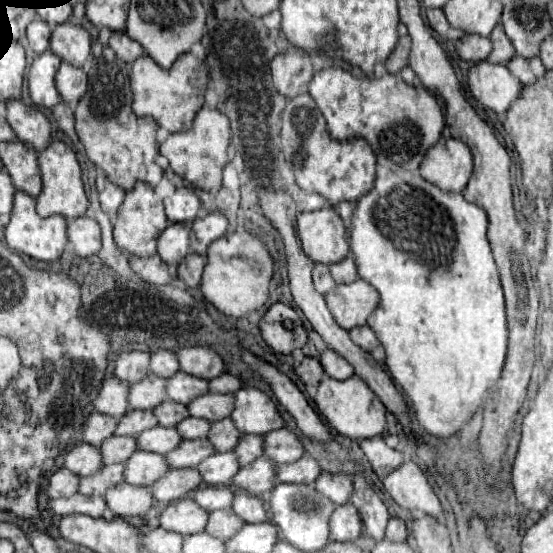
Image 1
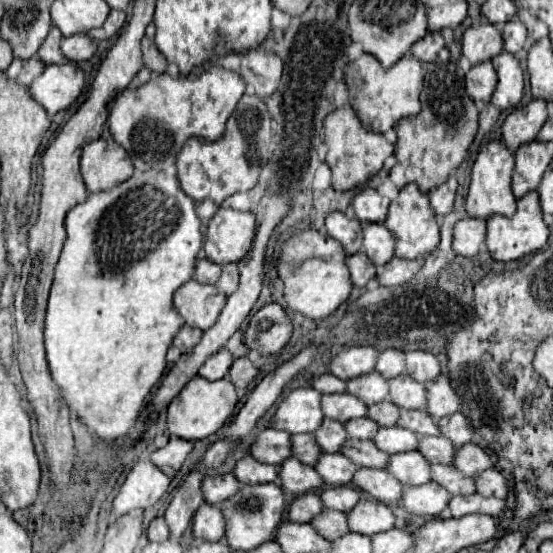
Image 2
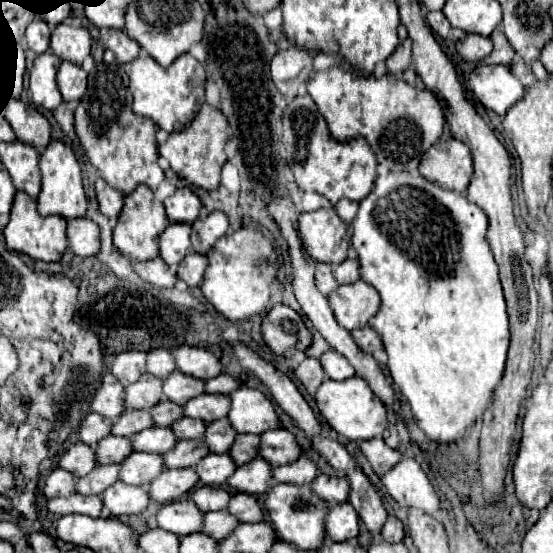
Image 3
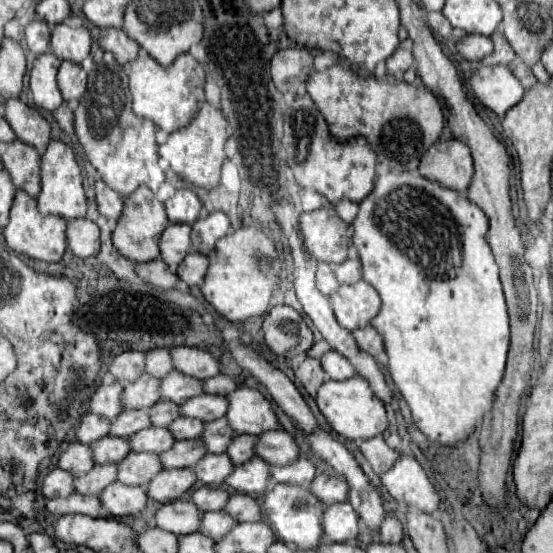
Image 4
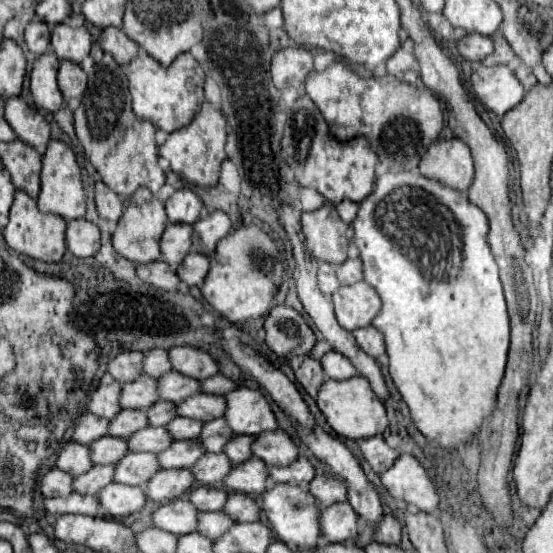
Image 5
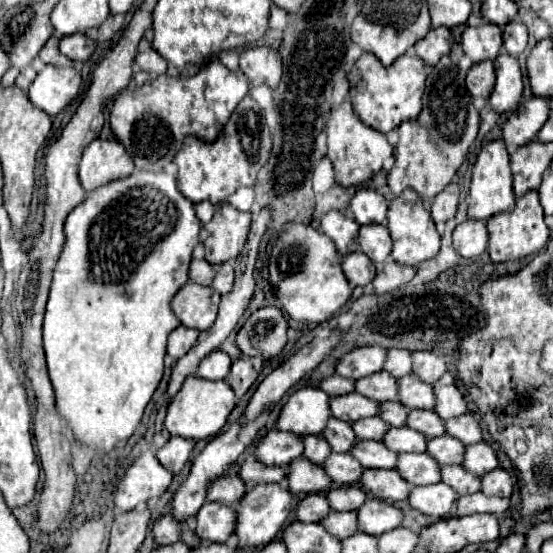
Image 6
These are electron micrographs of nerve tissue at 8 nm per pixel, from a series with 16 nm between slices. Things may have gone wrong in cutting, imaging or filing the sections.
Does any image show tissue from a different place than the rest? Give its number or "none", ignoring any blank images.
none

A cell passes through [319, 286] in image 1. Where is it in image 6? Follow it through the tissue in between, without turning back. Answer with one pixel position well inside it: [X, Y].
[223, 281]

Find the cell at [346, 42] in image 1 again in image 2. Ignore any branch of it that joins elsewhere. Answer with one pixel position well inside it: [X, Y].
[194, 17]

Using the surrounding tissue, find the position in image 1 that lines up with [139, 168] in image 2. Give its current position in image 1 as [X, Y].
[413, 168]

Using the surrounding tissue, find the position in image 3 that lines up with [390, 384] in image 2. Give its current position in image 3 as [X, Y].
[162, 384]

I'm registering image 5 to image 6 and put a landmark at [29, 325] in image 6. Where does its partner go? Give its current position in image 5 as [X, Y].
[523, 325]

